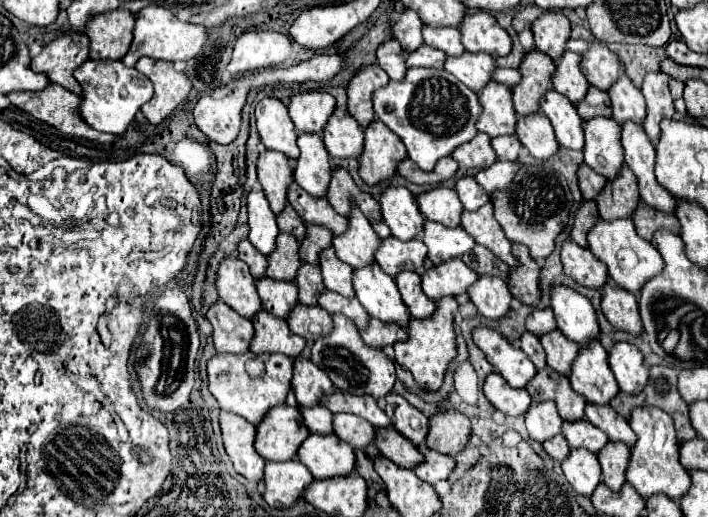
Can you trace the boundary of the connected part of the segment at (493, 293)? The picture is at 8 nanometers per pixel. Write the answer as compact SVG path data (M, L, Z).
M478 277L478 281L466 291L478 313L488 319L500 319L510 311L510 291L500 277Z

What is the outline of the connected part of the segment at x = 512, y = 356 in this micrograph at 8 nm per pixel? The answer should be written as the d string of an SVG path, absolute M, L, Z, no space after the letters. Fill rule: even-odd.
M492 327L472 329L472 339L486 355L488 363L508 381L510 387L526 387L526 383L536 375L536 367L526 357L526 353L514 347L502 333L494 331Z

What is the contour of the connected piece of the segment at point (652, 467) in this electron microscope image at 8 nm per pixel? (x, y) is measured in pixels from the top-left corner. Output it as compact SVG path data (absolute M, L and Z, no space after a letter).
M638 407L630 413L628 423L636 433L636 443L630 447L626 481L644 499L656 493L666 493L670 499L680 501L680 497L690 489L690 475L678 461L678 439L674 433L672 417L656 407Z

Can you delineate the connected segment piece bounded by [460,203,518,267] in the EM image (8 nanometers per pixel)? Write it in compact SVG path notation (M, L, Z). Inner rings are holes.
M490 203L482 205L478 211L464 211L460 227L472 235L472 239L478 245L484 245L490 249L500 261L504 261L510 267L518 265L518 259L510 253L512 243L506 239L502 227L494 219L494 209Z

